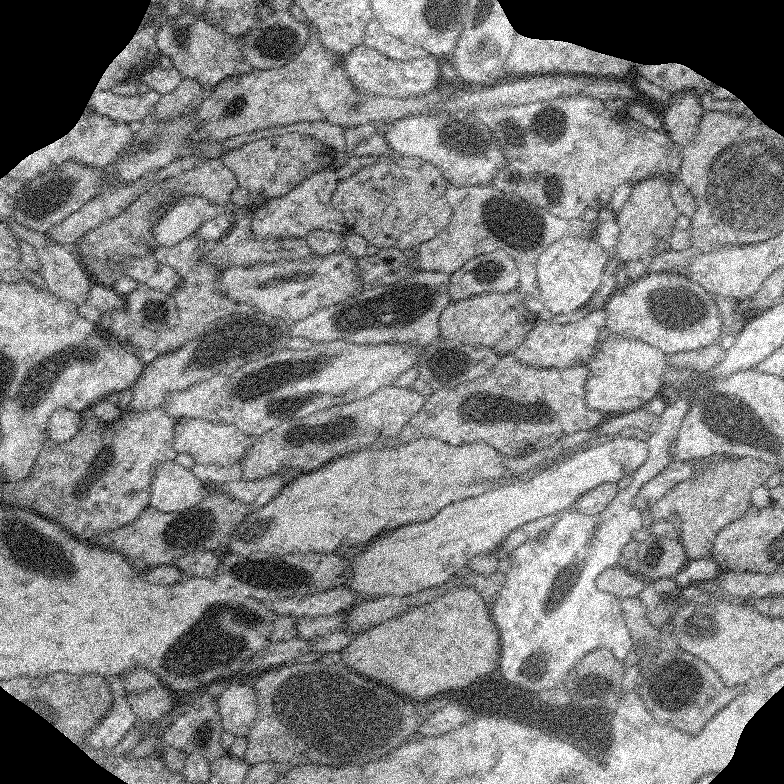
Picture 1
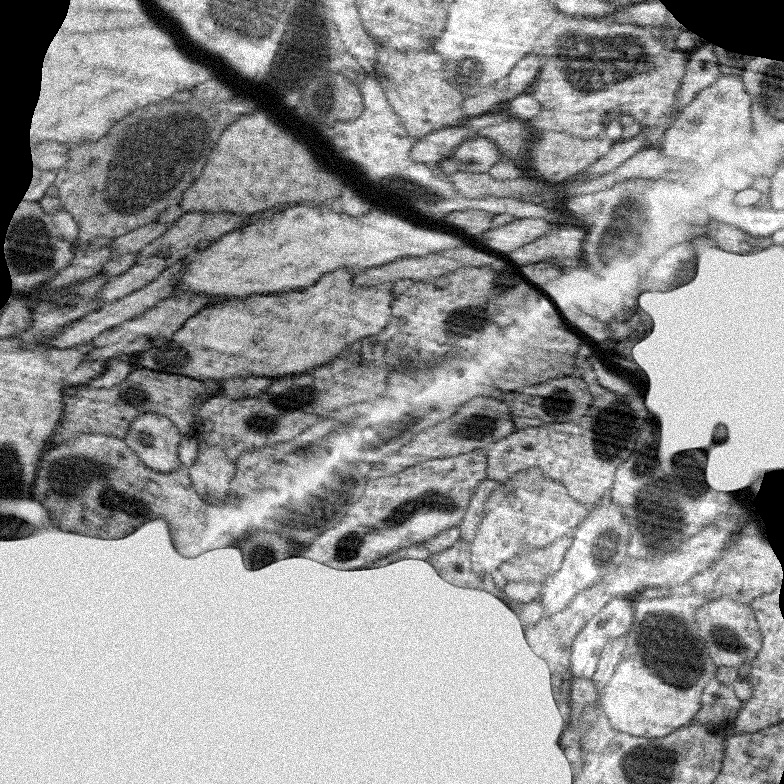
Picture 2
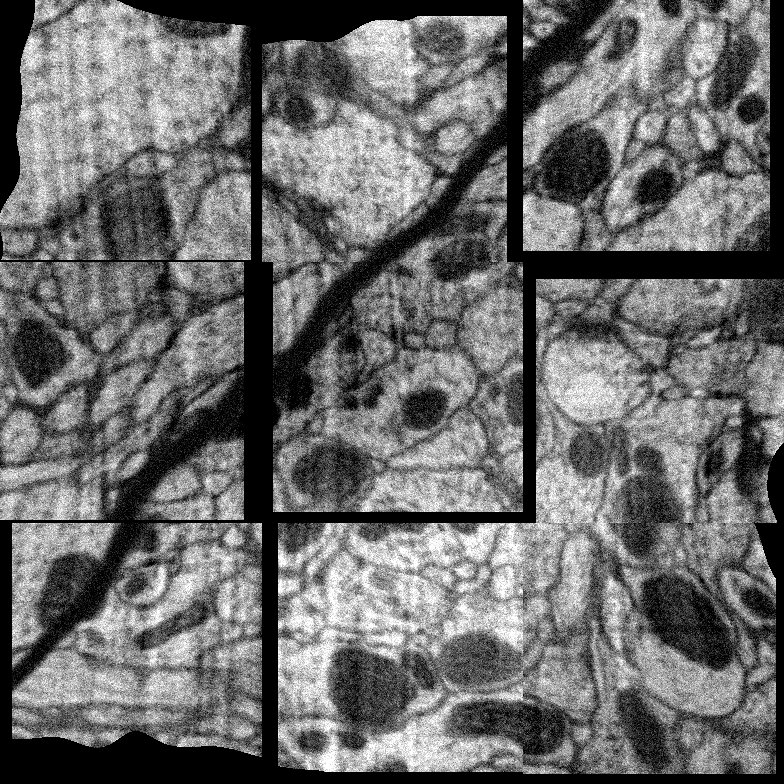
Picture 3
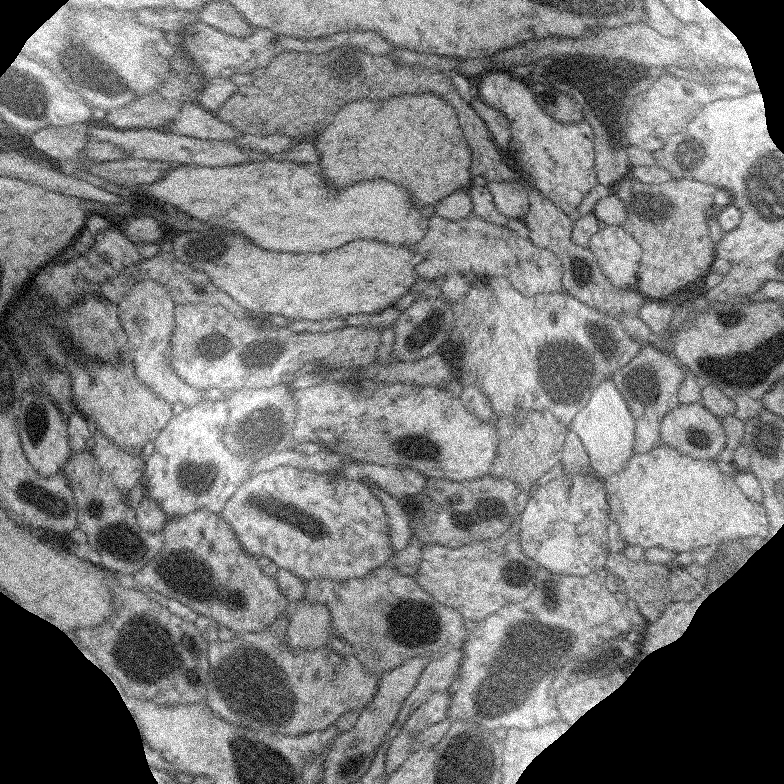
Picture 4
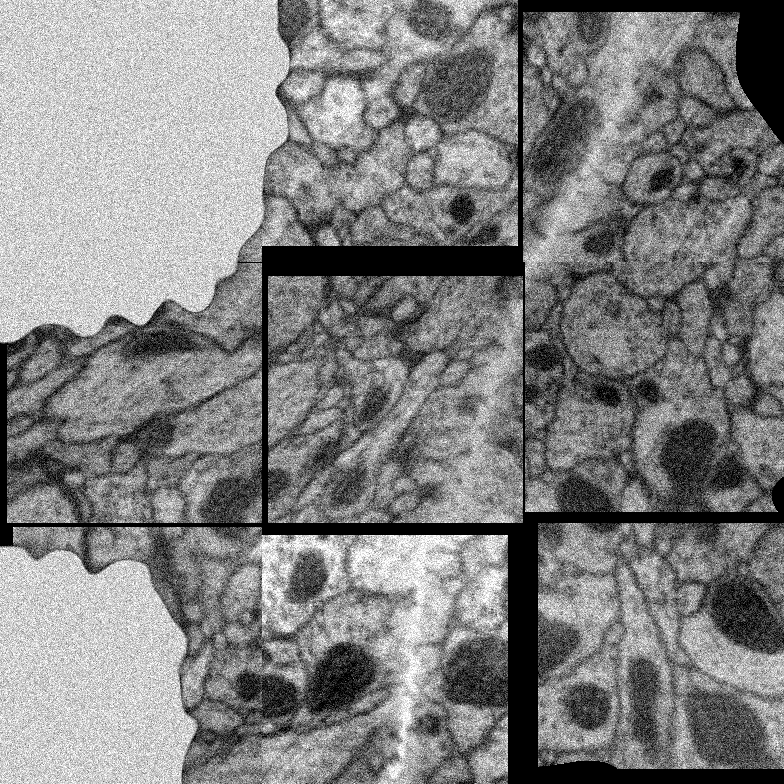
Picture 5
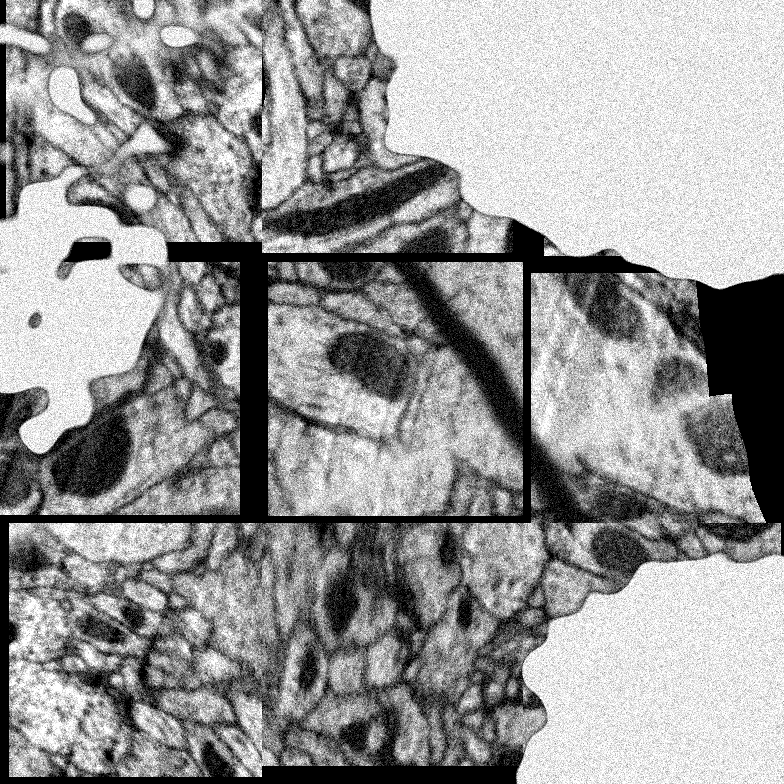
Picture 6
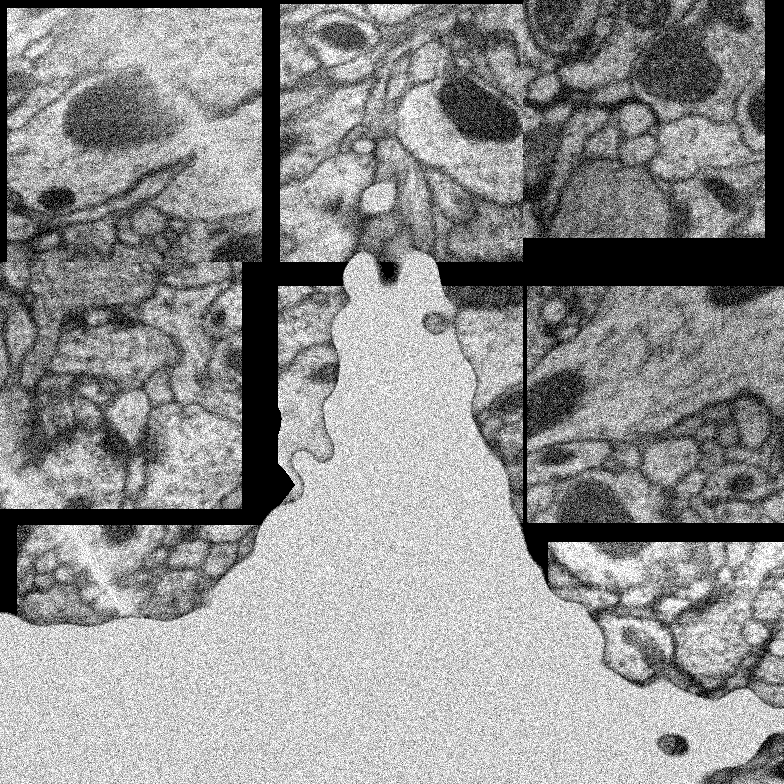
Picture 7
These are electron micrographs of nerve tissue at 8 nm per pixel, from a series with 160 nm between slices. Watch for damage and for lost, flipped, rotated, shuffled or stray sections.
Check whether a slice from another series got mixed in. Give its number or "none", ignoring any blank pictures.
none

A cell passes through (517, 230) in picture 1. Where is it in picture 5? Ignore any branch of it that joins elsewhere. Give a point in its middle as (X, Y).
(594, 415)

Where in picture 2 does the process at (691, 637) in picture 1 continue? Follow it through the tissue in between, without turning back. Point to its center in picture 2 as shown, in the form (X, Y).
(593, 75)

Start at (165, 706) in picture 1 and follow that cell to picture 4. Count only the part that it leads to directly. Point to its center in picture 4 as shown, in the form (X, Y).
(61, 143)

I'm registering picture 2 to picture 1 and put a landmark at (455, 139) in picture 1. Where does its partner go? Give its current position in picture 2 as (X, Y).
(610, 531)

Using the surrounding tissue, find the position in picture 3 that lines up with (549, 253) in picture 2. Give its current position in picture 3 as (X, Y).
(491, 188)

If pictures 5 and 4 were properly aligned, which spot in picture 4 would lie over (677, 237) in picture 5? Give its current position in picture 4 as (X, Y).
(682, 498)

